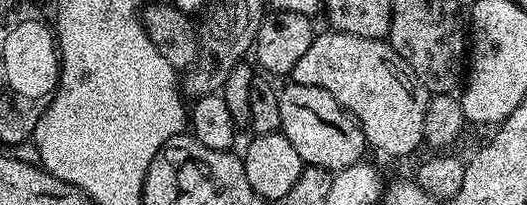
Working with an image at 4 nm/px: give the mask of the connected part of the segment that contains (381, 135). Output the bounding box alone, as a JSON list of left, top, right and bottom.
[293,31,428,155]

